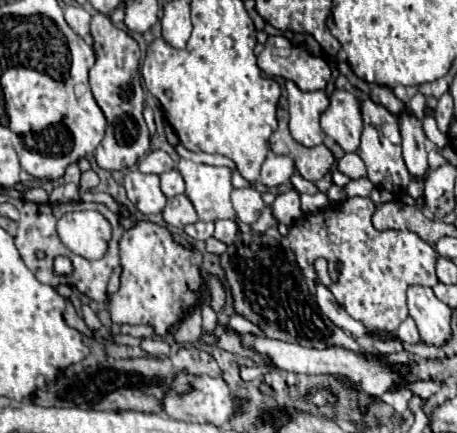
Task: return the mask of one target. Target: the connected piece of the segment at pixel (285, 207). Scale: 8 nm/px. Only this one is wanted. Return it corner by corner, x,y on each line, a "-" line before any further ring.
288,190
286,194
276,196
272,204
272,216
278,220
278,224
286,224
286,226
294,224
302,216
300,194
294,190

